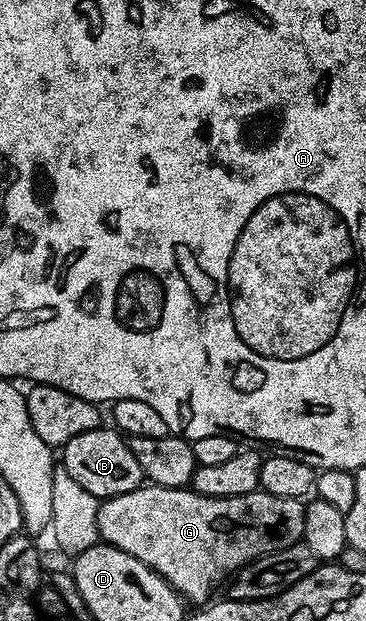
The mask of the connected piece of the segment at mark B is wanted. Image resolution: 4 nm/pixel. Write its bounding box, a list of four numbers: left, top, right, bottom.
[59,426,145,498]

